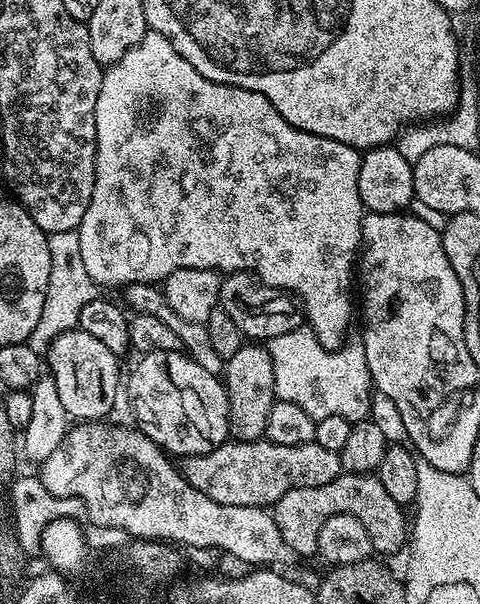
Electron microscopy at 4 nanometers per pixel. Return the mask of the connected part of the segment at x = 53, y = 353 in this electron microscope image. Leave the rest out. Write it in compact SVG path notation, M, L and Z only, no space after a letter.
M79 330L58 334L46 353L46 368L58 386L62 406L66 406L69 417L76 422L100 422L111 417L108 415L116 404L120 388L122 392L120 363L103 342Z

